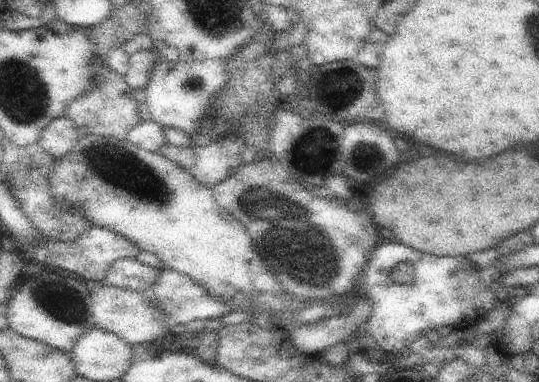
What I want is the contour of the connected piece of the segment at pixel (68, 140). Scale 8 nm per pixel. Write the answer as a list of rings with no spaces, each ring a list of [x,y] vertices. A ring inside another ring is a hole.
[[[66,115],[58,117],[45,128],[38,142],[49,155],[55,159],[62,158],[76,146],[79,138],[77,128]]]

